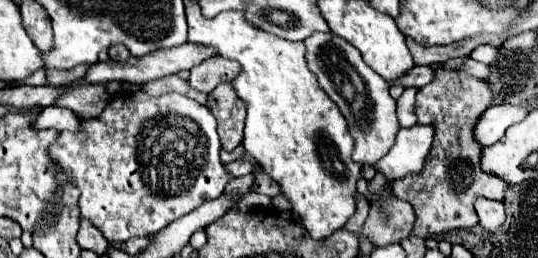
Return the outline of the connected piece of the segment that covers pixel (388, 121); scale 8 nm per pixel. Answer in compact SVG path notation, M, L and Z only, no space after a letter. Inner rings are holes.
M312 33L304 45L310 71L316 75L320 87L340 107L348 121L350 135L356 141L352 159L372 167L390 151L390 145L394 145L394 137L400 129L396 119L396 101L388 93L388 83L364 63L356 47L334 33Z

